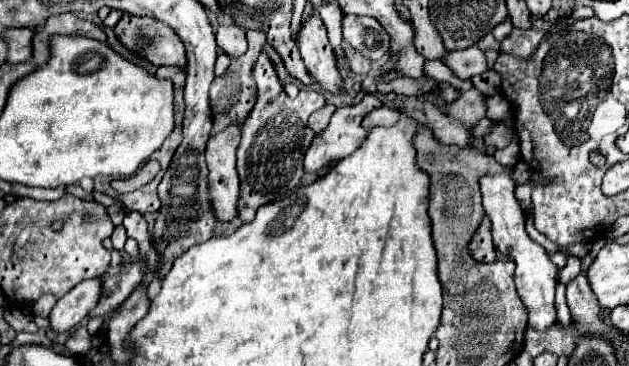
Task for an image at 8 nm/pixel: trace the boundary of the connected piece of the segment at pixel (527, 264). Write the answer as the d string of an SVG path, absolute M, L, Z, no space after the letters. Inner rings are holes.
M508 172L496 174L496 176L482 176L480 180L480 192L482 192L482 206L484 214L492 222L492 238L498 252L506 254L515 262L514 282L518 296L528 308L528 324L532 324L538 330L544 330L554 324L556 320L556 308L554 308L554 288L556 288L556 274L558 268L554 262L550 262L546 250L534 242L526 228L524 228L524 212L520 202L514 196L514 180Z

